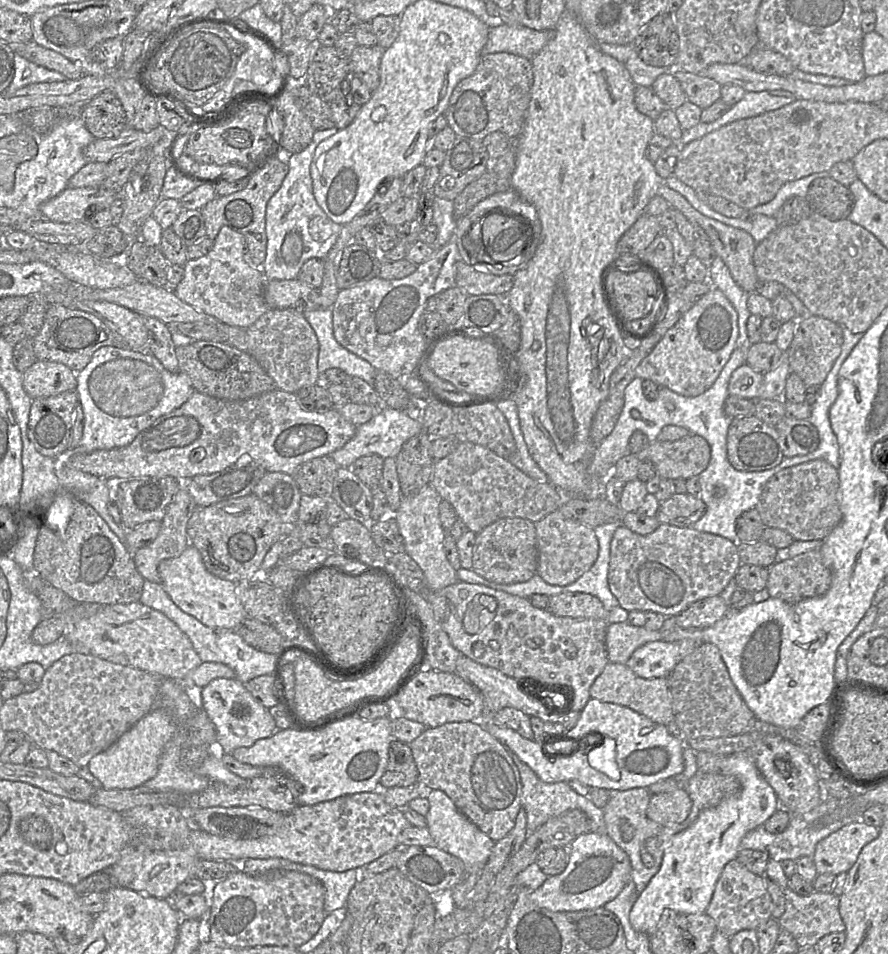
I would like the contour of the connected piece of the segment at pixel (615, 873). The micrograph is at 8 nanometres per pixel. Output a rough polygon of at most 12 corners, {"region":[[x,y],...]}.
{"region":[[582,834],[531,892],[552,912],[600,908],[631,880],[608,834]]}

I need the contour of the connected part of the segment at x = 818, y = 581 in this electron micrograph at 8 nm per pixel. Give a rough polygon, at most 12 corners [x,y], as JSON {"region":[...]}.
{"region":[[814,549],[771,565],[771,598],[824,595],[831,572]]}

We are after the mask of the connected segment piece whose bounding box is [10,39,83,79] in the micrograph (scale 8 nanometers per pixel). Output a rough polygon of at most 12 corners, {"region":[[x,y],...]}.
{"region":[[33,39],[10,44],[28,61],[78,79],[82,70],[62,54]]}

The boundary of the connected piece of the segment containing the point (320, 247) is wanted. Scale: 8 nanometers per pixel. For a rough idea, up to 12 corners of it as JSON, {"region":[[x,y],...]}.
{"region":[[316,130],[285,155],[288,174],[266,207],[266,280],[297,279],[324,260],[343,225],[313,194]]}

